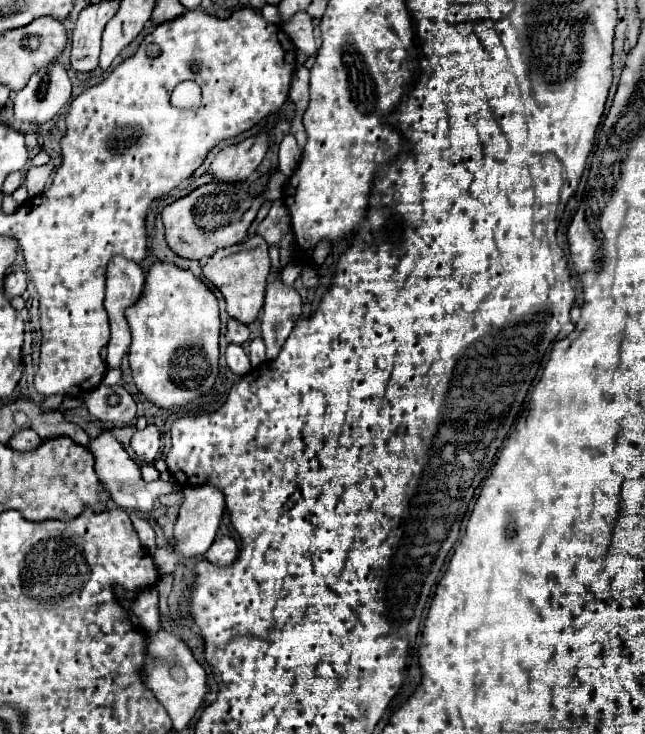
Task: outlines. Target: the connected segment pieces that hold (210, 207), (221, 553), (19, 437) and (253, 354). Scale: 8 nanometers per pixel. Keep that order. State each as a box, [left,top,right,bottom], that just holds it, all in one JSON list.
[[162,171,288,259],[204,535,238,567],[8,429,42,451],[250,337,266,367]]

